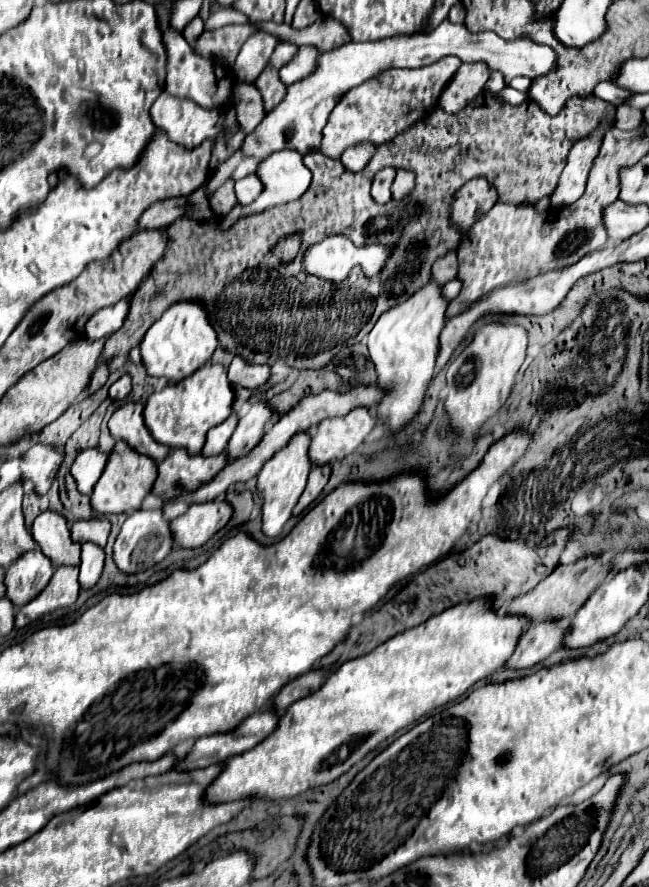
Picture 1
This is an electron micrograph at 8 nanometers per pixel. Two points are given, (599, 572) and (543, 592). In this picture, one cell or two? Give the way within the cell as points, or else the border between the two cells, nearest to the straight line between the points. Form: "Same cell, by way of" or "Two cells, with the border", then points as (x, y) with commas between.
Same cell, by way of (571, 584)

